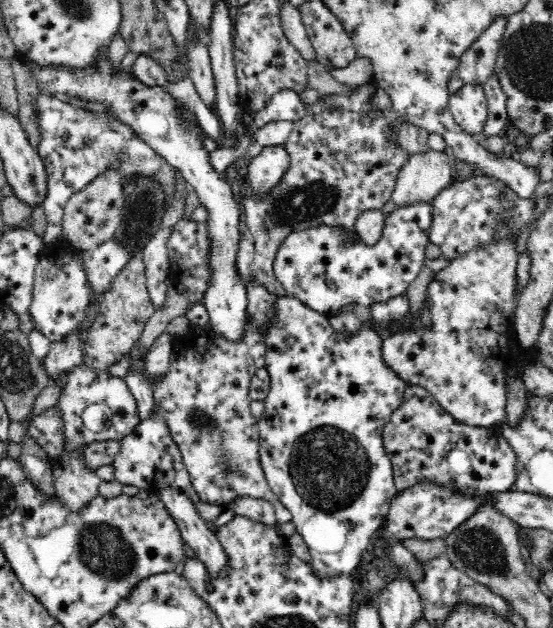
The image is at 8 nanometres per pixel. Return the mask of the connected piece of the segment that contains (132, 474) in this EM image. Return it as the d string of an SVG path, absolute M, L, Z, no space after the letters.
M156 401L153 403L148 417L143 419L129 436L123 437L120 445L121 448L114 459L113 467L115 468L114 479L122 485L136 485L140 490L153 491L168 489L168 487L172 489L173 487L191 499L194 509L202 521L214 523L217 527L230 523L236 517L236 512L228 508L227 505L201 501L196 488L193 486L180 446L172 439L170 426L168 426L166 418L160 414L160 406L156 404Z

